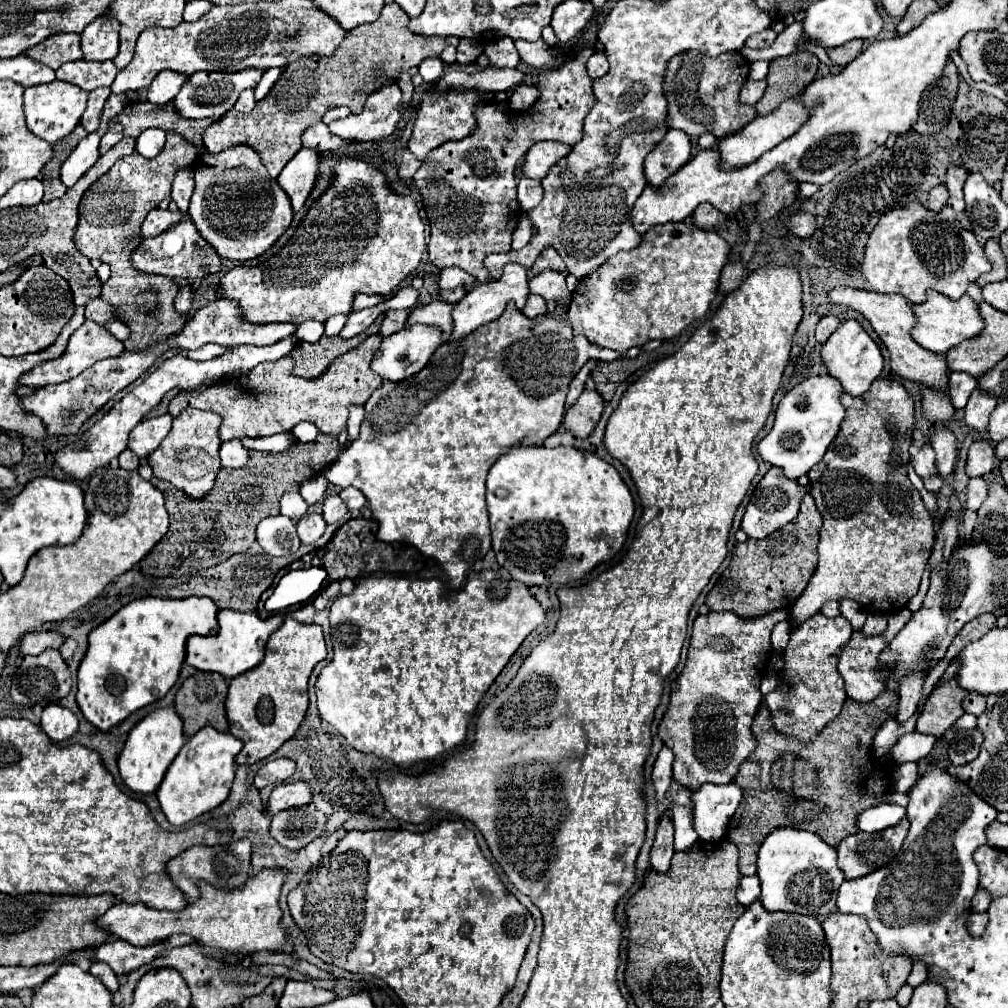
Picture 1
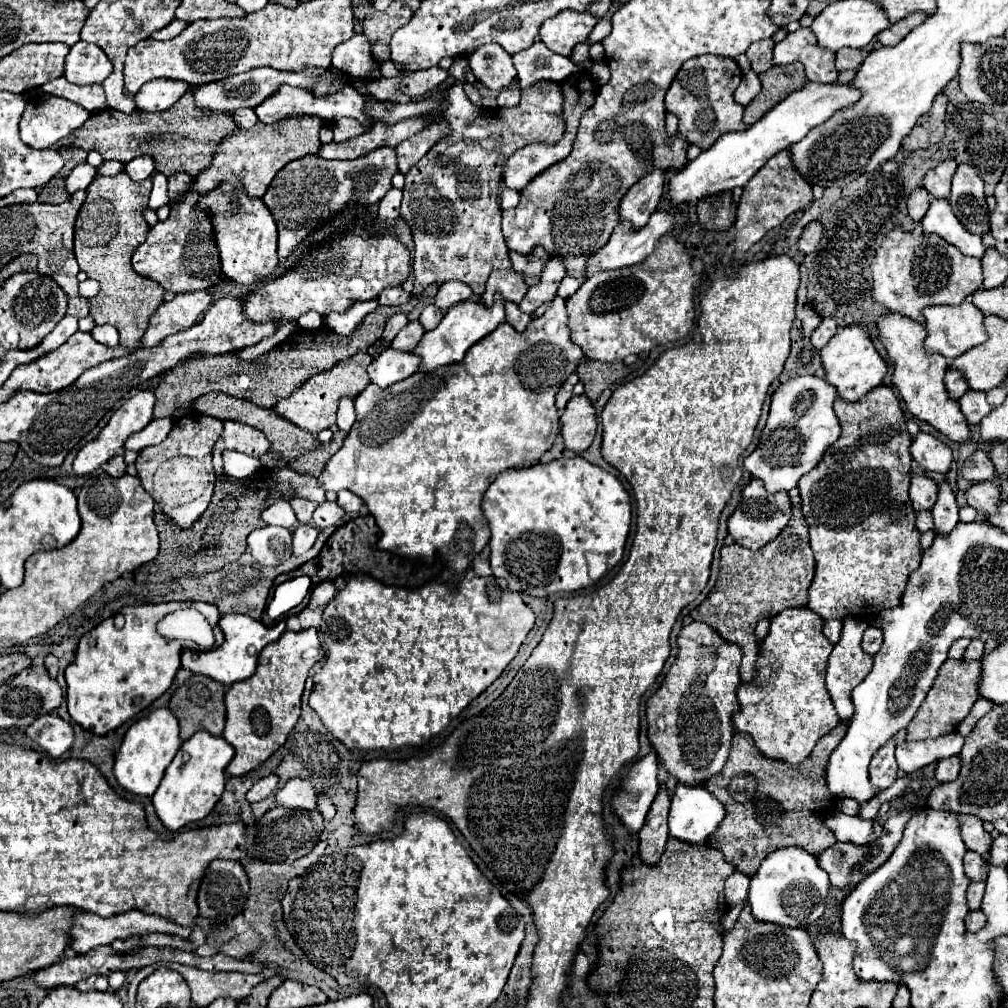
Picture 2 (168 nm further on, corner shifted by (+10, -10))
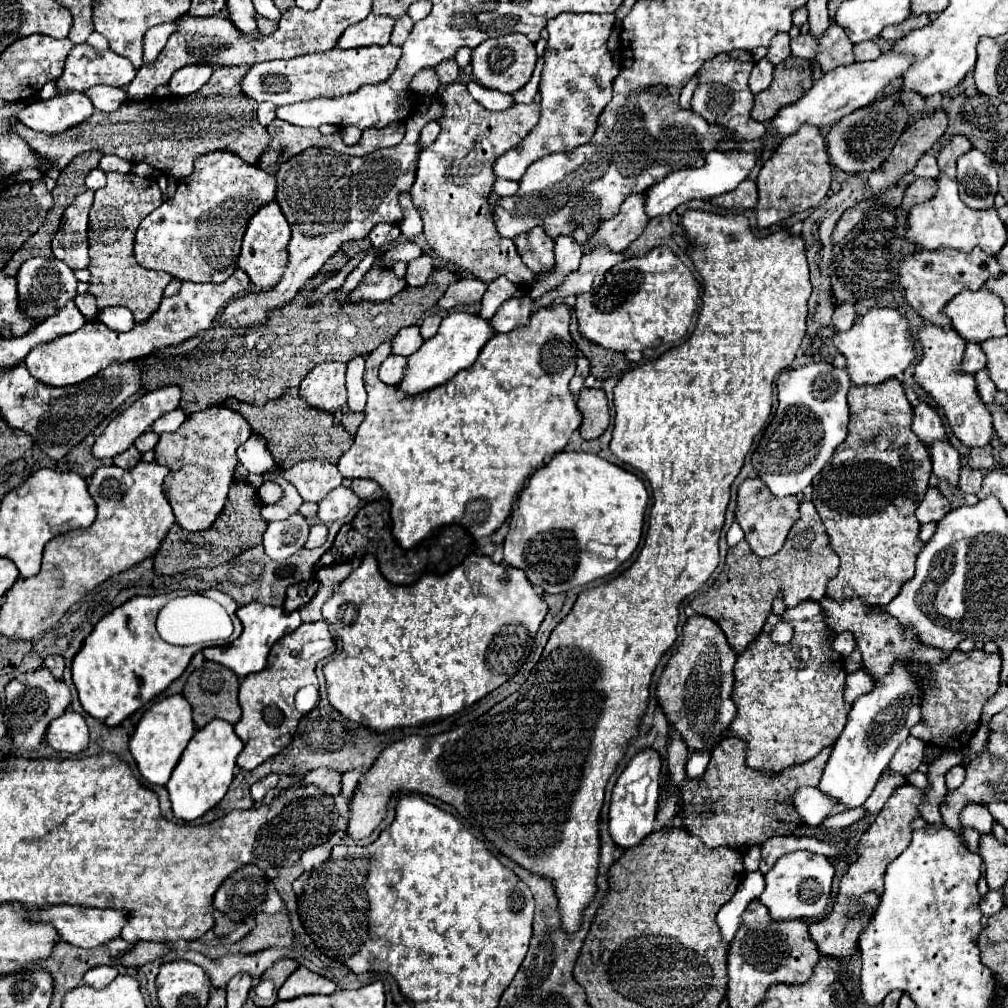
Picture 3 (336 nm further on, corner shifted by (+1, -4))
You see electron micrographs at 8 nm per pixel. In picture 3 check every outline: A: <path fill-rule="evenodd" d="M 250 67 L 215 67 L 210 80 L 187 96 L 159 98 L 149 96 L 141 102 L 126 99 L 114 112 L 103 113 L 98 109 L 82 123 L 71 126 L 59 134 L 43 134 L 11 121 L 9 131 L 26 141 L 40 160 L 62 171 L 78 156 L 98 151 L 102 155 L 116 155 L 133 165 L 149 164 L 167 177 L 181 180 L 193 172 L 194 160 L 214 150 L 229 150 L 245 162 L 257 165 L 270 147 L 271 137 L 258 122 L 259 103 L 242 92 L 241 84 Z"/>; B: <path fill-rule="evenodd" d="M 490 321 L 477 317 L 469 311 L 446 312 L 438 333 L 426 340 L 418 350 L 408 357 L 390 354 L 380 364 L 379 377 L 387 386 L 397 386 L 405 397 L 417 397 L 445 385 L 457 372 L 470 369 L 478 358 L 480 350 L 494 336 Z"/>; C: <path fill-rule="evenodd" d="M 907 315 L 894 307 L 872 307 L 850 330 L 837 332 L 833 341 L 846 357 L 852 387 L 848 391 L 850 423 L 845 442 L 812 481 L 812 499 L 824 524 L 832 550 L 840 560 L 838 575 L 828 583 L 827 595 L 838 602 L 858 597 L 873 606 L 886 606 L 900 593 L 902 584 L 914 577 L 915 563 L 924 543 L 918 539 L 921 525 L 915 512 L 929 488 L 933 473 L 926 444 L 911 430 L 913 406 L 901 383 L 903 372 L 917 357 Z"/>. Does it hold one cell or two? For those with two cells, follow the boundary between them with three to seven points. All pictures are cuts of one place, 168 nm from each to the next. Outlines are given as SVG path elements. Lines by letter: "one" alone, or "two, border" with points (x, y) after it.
A: one
B: two, border (407, 357), (402, 377), (397, 385)
C: two, border (899, 378), (889, 377), (875, 384), (853, 385)

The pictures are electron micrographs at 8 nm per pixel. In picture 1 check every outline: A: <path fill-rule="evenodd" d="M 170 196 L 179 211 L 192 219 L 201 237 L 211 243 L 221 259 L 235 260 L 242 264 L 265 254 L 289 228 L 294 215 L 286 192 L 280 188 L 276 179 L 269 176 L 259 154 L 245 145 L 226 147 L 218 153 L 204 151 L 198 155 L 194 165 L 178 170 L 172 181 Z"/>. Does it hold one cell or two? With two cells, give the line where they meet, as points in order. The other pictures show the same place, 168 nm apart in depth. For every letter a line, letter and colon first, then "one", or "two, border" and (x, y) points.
A: two, border (194, 165), (194, 189), (189, 198), (188, 215)

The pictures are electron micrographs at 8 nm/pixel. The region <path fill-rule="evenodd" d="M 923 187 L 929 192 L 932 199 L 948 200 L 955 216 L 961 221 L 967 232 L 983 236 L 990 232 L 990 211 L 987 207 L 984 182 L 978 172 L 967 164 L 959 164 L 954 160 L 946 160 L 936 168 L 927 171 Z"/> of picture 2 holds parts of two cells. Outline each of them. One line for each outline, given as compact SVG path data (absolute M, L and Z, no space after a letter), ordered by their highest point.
M946 160L938 164L936 168L927 171L923 187L932 199L950 199L952 178L957 167L957 162L954 160Z
M959 164L948 201L965 230L981 237L990 232L990 211L985 199L984 182L978 172L972 166Z

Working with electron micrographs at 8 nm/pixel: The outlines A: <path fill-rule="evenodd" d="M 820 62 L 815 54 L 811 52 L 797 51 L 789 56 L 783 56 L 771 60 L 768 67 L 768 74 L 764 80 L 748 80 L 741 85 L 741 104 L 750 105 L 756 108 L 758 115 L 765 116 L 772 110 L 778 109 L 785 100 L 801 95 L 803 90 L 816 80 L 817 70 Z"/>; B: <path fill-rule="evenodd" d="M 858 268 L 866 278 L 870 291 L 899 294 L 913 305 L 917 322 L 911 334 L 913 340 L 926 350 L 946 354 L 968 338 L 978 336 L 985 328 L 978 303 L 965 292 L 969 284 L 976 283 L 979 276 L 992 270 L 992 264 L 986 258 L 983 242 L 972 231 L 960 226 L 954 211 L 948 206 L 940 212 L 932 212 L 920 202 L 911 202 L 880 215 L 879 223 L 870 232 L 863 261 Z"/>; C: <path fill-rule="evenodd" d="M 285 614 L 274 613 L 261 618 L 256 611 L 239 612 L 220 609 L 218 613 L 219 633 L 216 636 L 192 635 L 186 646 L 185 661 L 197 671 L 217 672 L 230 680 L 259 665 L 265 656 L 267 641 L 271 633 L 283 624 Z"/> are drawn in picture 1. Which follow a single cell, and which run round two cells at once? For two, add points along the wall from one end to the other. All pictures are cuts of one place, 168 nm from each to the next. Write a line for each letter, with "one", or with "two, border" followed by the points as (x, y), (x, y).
A: two, border (766, 79), (764, 92), (754, 106)
B: two, border (965, 294), (953, 299), (930, 289), (925, 294), (924, 301), (913, 305)
C: one

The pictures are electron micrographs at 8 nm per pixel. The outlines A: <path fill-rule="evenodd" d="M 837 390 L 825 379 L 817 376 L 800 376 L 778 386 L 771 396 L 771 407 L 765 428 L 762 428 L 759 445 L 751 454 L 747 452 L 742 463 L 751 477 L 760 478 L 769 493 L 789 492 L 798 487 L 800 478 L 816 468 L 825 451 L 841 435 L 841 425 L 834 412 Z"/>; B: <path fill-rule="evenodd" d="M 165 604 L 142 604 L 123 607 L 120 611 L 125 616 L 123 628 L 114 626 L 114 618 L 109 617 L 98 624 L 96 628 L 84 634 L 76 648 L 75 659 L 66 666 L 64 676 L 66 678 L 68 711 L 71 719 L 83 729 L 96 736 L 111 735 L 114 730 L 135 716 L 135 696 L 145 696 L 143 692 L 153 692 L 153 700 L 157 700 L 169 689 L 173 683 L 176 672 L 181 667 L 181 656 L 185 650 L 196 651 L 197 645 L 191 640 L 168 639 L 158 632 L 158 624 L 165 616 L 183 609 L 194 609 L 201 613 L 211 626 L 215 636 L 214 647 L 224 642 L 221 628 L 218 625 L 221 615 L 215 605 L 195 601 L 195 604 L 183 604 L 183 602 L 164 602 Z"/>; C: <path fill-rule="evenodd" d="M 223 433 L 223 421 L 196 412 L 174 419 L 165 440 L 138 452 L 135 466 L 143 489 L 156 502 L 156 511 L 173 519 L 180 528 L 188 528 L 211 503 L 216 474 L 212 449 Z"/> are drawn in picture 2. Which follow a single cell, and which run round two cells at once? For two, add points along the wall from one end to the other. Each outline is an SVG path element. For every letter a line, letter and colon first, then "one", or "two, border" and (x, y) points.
A: one
B: one
C: one

